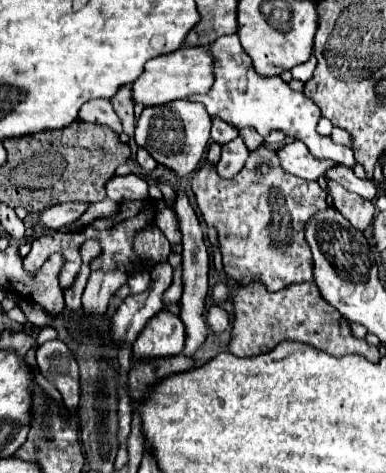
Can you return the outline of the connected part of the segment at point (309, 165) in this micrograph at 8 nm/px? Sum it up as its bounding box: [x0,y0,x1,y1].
[277,141,335,181]

